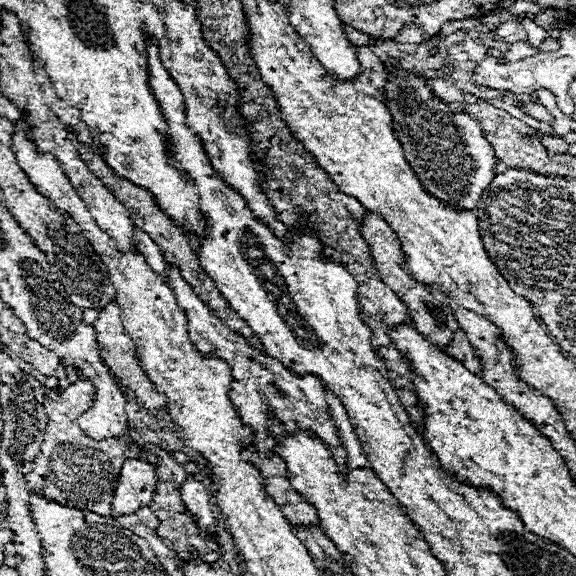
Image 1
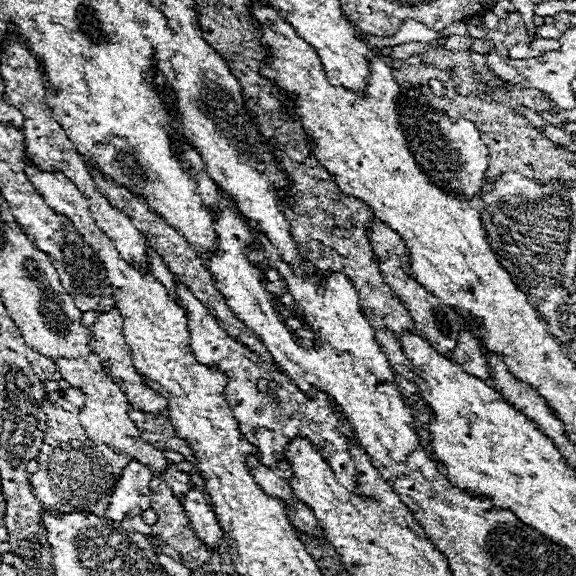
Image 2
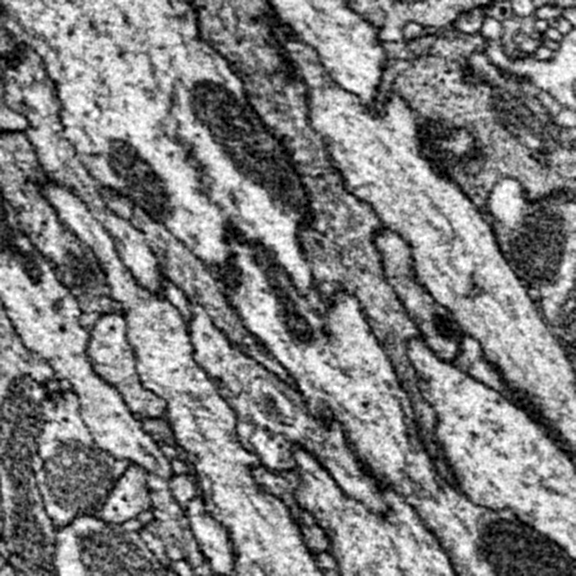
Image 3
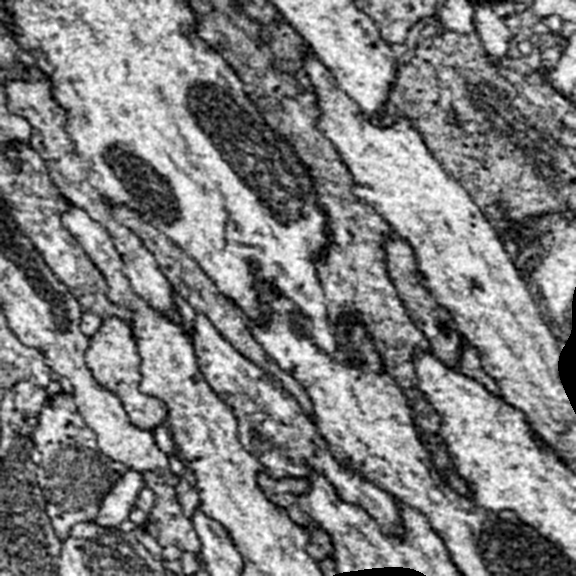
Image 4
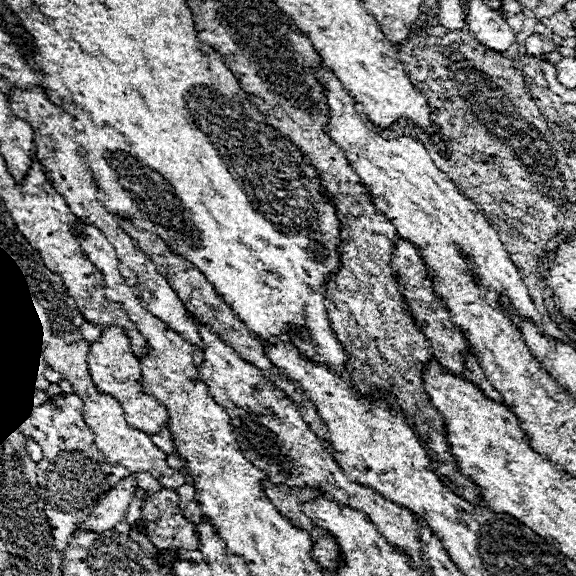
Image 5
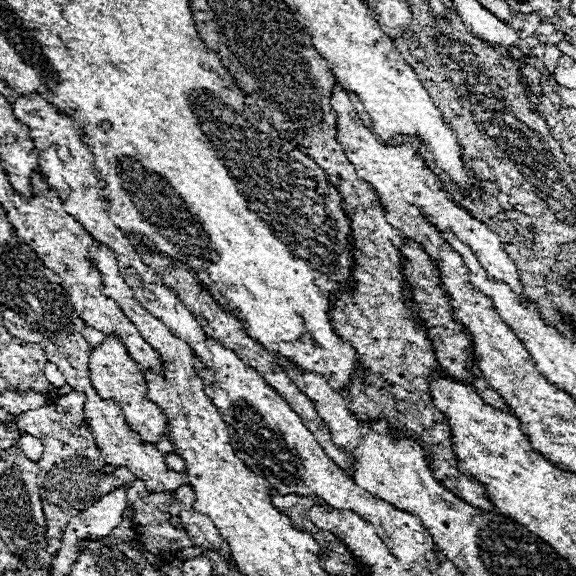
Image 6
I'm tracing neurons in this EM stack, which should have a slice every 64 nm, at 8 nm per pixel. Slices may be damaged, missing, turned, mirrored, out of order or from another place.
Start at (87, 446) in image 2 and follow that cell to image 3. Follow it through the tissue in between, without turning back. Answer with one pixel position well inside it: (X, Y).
(77, 477)

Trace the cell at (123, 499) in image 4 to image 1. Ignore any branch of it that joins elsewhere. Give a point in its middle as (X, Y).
(138, 481)

